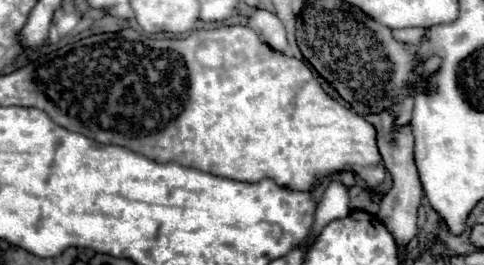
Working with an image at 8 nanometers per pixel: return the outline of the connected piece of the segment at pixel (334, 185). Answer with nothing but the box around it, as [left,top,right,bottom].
[312,180,350,234]

